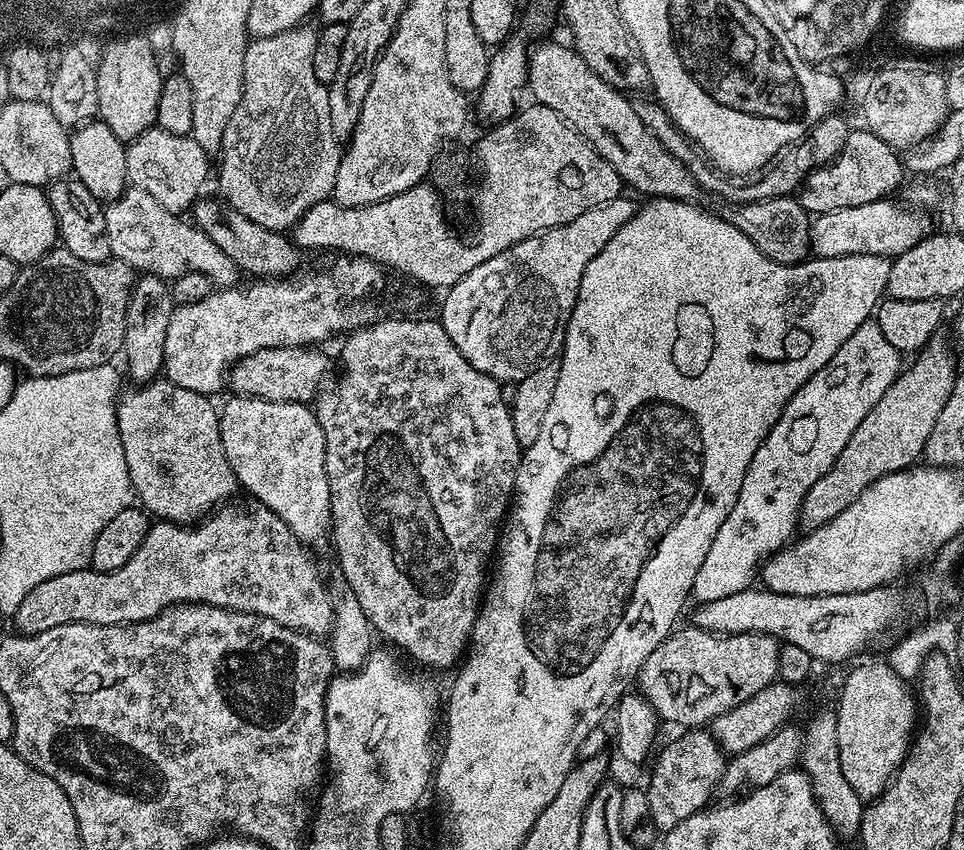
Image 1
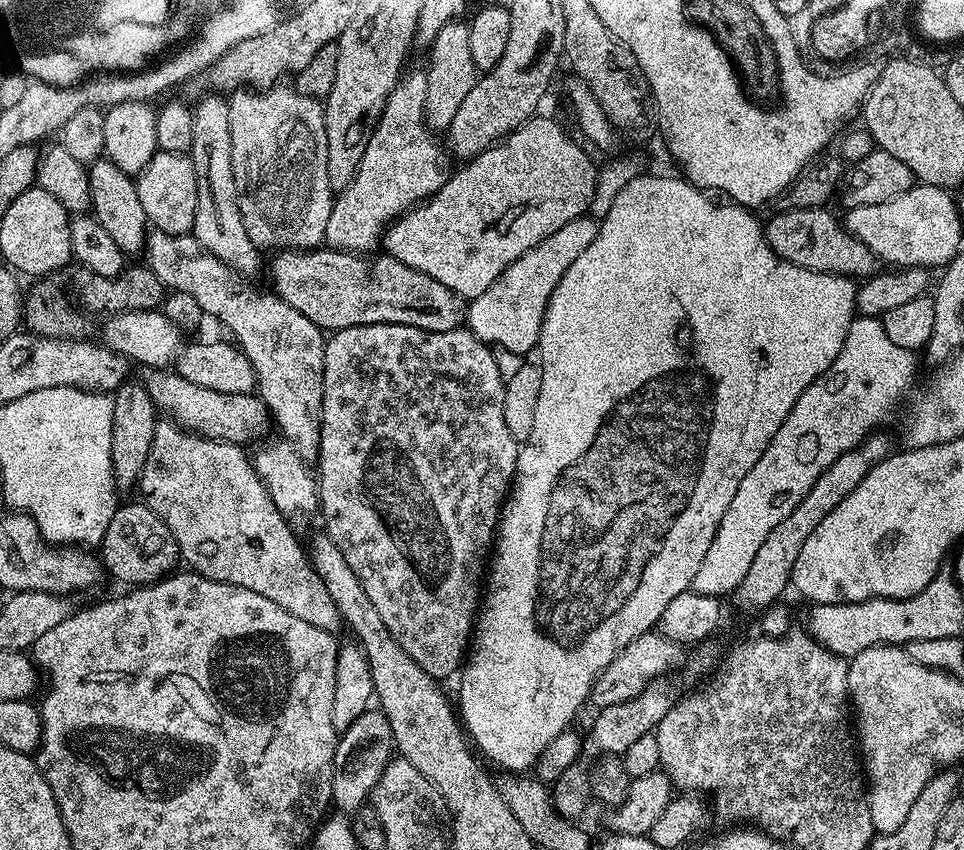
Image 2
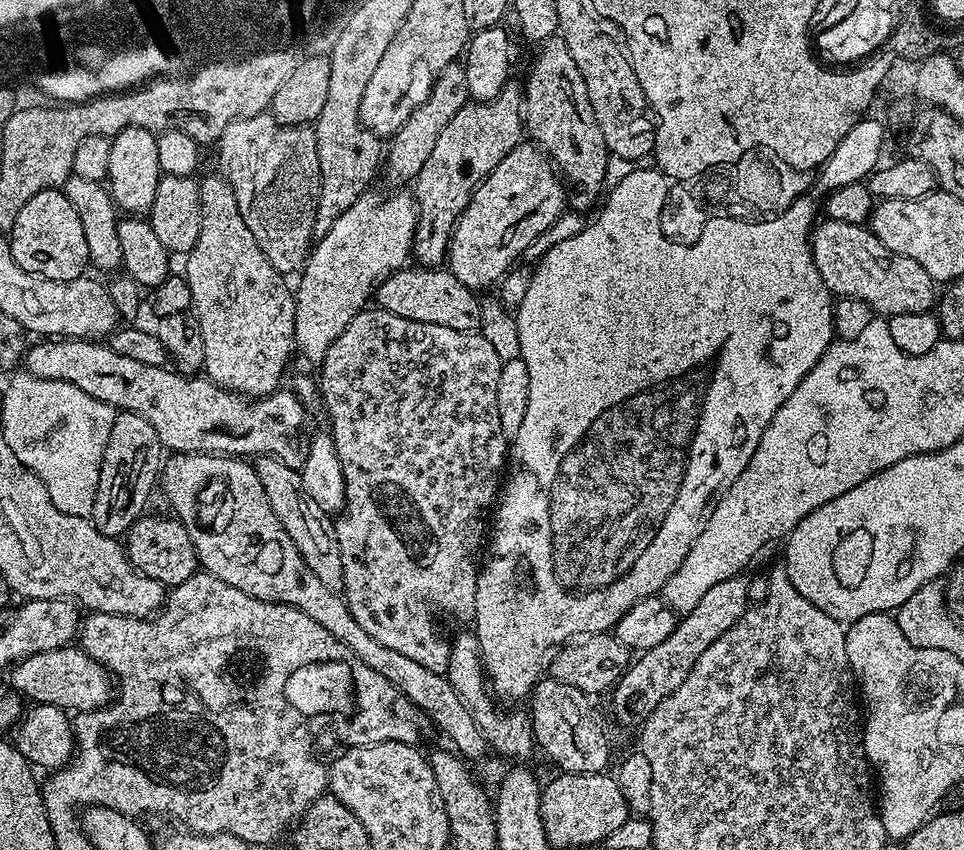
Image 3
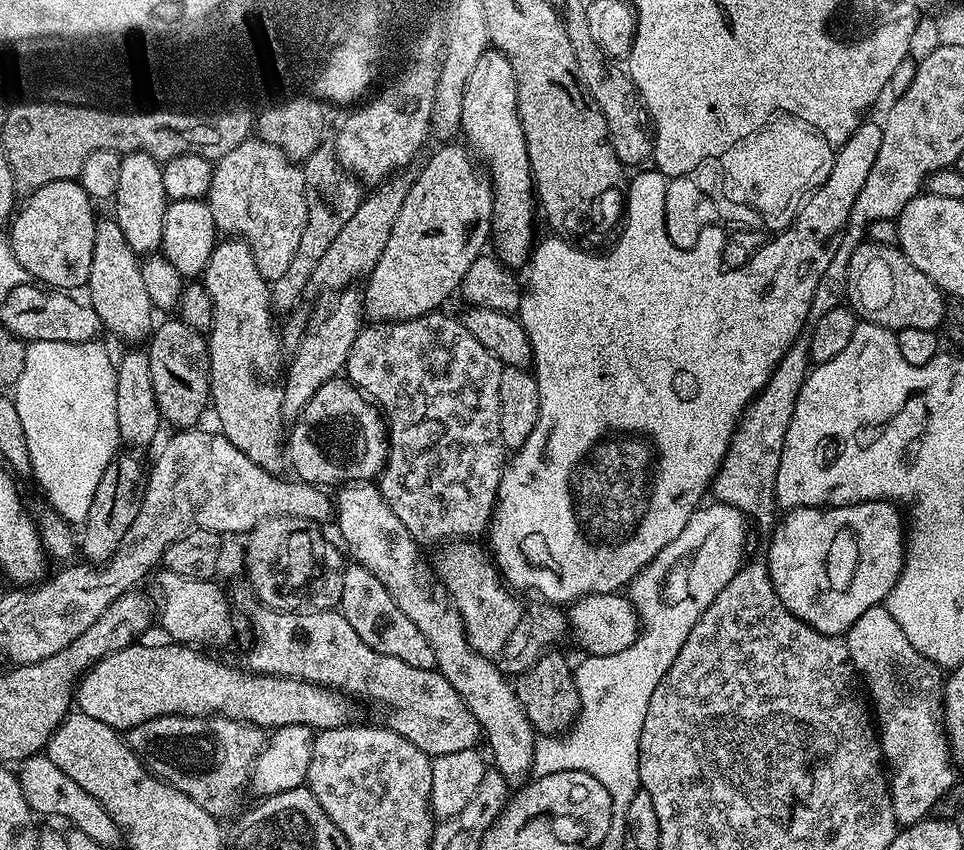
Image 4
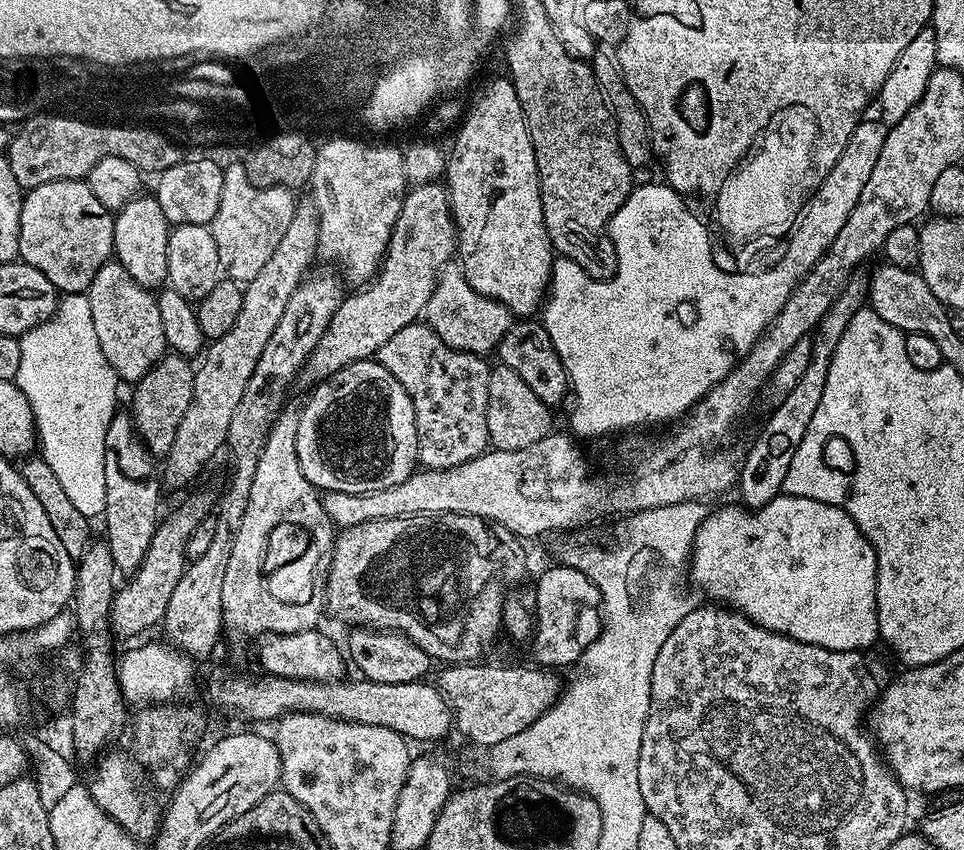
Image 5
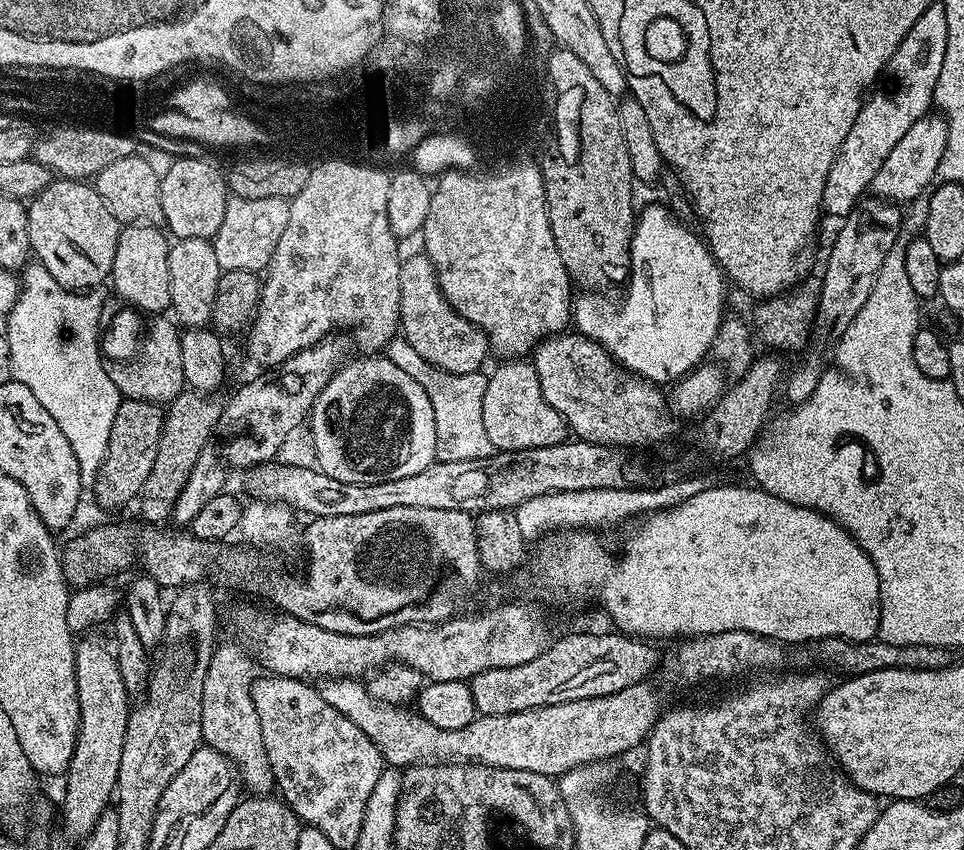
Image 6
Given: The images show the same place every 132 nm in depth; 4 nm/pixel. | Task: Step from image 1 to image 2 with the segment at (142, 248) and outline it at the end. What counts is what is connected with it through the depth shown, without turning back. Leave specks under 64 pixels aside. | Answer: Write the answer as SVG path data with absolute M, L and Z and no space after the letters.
M153 231L146 241L146 267L163 282L165 289L172 292L185 292L191 294L198 301L198 306L202 306L202 310L209 317L217 316L226 327L232 331L231 339L244 351L246 358L250 358L250 362L256 368L256 378L258 383L258 395L264 401L264 405L268 407L271 419L281 428L283 439L294 446L294 450L302 457L305 462L312 462L319 457L320 454L320 419L322 418L322 378L324 377L324 345L326 343L325 333L310 318L306 318L306 314L298 314L298 310L294 310L294 306L290 306L285 300L277 296L275 291L259 292L256 288L251 288L248 284L243 284L241 277L233 272L228 265L223 264L218 258L214 258L214 254L210 254L206 249L196 241L195 236L189 234L186 236L175 236L174 234L166 234L165 232Z

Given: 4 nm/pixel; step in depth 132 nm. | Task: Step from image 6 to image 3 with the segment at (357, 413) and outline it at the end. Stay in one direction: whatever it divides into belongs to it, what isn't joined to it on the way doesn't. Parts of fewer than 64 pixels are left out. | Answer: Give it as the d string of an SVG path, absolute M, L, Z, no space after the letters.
M44 338L36 343L40 344L33 348L31 345L26 352L27 371L31 375L42 380L70 382L111 408L142 414L154 426L161 445L169 453L273 456L297 470L306 462L310 443L308 412L304 409L307 407L291 390L277 390L269 396L249 399L220 388L207 378L181 374L168 366L146 366L146 362L118 354L107 343L92 338Z

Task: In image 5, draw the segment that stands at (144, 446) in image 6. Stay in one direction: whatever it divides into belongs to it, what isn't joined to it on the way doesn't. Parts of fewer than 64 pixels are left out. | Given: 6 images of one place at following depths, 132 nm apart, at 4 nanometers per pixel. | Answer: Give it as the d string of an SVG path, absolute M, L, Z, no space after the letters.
M169 351L141 378L135 381L132 392L130 415L135 424L136 434L153 457L168 455L170 446L174 446L174 434L178 434L178 425L186 416L186 406L194 394L194 364L189 357Z

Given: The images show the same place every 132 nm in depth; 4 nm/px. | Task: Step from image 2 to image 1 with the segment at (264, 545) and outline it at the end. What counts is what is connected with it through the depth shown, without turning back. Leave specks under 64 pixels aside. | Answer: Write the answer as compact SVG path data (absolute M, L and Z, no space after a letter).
M167 378L149 380L146 384L132 386L127 392L128 389L119 397L116 421L135 499L157 521L169 520L172 524L185 526L195 525L213 510L231 501L235 497L232 495L238 492L238 485L222 446L217 405L212 405L205 393L186 390Z

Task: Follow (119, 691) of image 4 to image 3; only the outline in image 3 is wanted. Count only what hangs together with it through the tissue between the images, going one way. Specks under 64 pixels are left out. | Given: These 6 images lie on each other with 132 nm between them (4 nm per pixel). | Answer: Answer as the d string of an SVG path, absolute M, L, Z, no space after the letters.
M79 646L27 656L20 663L12 665L11 676L12 684L17 688L13 689L25 701L32 700L28 702L33 705L58 706L76 714L92 712L95 708L107 708L114 696L114 680L108 669L103 668L94 658L87 656Z

